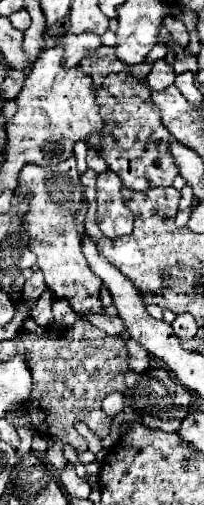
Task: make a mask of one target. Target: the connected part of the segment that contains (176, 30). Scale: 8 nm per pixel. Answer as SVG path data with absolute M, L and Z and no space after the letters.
M166 16L166 18L164 18L164 26L170 30L170 34L176 38L176 42L178 42L180 46L188 46L188 32L186 32L186 26L184 26L178 18Z

